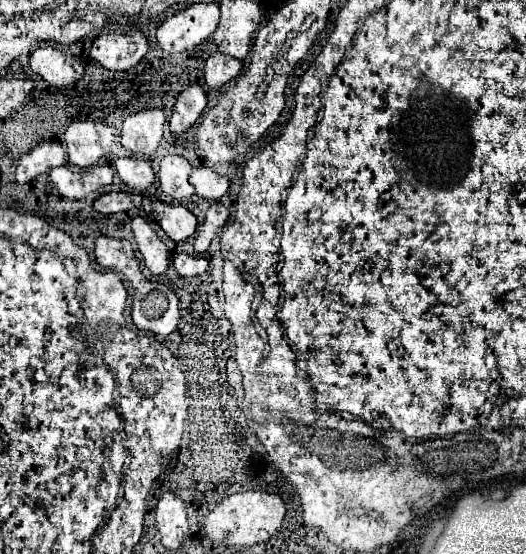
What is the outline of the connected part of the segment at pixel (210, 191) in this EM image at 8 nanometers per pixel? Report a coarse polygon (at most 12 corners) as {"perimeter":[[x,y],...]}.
{"perimeter":[[194,168],[190,182],[200,198],[220,200],[230,180],[210,168]]}

